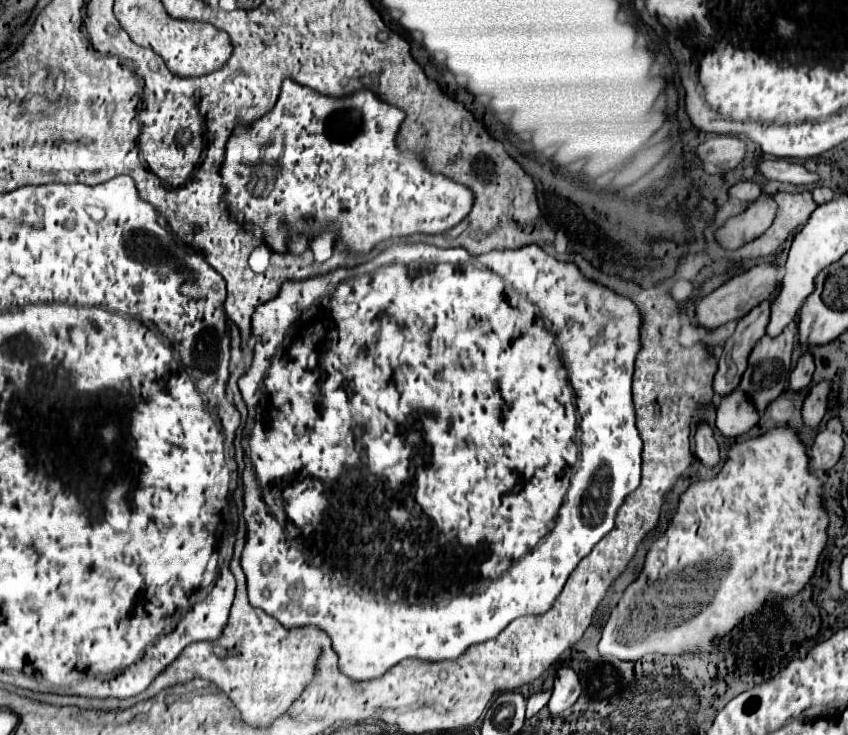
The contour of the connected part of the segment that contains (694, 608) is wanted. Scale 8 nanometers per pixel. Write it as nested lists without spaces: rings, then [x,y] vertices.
[[[777,427],[761,437],[755,437],[755,439],[749,439],[749,441],[743,441],[741,445],[735,445],[731,451],[729,451],[729,459],[727,463],[723,465],[721,473],[717,479],[713,481],[699,481],[695,485],[691,485],[687,489],[687,493],[681,495],[679,499],[679,507],[677,507],[677,513],[673,515],[671,519],[671,525],[669,529],[665,531],[665,535],[661,535],[649,549],[647,553],[647,559],[645,559],[645,567],[641,571],[641,575],[625,589],[621,601],[617,603],[617,609],[613,609],[605,629],[603,629],[603,637],[599,641],[599,651],[603,655],[617,655],[625,661],[637,661],[641,659],[645,653],[663,653],[663,655],[677,655],[681,651],[703,651],[703,649],[709,649],[711,641],[715,641],[719,635],[725,635],[729,629],[733,629],[739,619],[743,619],[745,613],[755,613],[771,593],[775,595],[795,595],[803,581],[809,581],[809,577],[815,573],[815,567],[817,567],[817,559],[827,543],[827,523],[829,523],[829,517],[827,517],[827,511],[823,509],[821,505],[821,483],[817,481],[817,477],[809,475],[807,471],[807,453],[805,453],[805,447],[799,443],[795,431],[791,429],[785,429],[785,427]]]

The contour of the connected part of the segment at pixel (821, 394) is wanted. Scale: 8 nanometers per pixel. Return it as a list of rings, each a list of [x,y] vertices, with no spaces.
[[[817,383],[811,393],[807,395],[805,403],[803,403],[803,423],[807,427],[817,427],[819,421],[823,419],[825,415],[825,409],[827,409],[827,393],[829,393],[829,385],[827,383]]]

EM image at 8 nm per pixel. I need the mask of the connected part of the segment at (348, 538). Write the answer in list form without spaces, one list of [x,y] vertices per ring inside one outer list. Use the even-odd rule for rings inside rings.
[[[425,243],[398,244],[391,245],[377,257],[387,257],[393,263],[381,265],[371,275],[367,275],[367,263],[363,263],[361,267],[355,269],[355,271],[361,269],[361,273],[365,273],[357,275],[359,277],[357,287],[355,287],[355,277],[347,277],[349,271],[339,269],[323,277],[311,277],[305,281],[287,281],[275,299],[259,305],[259,309],[255,309],[251,319],[253,337],[257,341],[255,357],[251,369],[239,379],[239,389],[248,409],[255,410],[255,414],[249,416],[255,425],[244,428],[245,436],[241,441],[245,461],[243,515],[247,521],[247,545],[243,549],[241,567],[247,575],[249,601],[253,607],[259,607],[267,615],[275,617],[287,629],[303,625],[315,625],[323,629],[331,637],[333,649],[339,655],[339,669],[355,681],[381,677],[393,665],[411,657],[431,659],[431,661],[455,659],[467,647],[495,639],[513,619],[523,615],[545,613],[557,599],[567,577],[579,565],[579,561],[585,555],[589,555],[591,549],[613,529],[615,513],[625,501],[625,497],[639,487],[641,445],[643,445],[639,431],[635,427],[635,411],[631,401],[633,361],[641,345],[639,343],[641,315],[629,299],[593,281],[587,281],[579,273],[577,265],[553,259],[543,249],[539,249],[539,245],[527,245],[503,253],[493,251],[487,255],[473,257],[465,249],[441,249]],[[331,289],[333,293],[329,297],[315,301],[315,297],[323,297],[323,293],[329,293]],[[515,289],[521,295],[525,295],[533,305],[527,305],[527,301],[523,301],[523,297],[519,297]],[[539,315],[549,323],[549,331],[545,333]],[[557,335],[559,335],[561,357],[557,353],[557,343],[555,343]],[[261,385],[263,385],[263,401],[259,401],[259,396],[256,394],[256,391],[261,391]],[[261,489],[263,497],[259,497]],[[287,539],[301,553],[291,549],[287,545]]]

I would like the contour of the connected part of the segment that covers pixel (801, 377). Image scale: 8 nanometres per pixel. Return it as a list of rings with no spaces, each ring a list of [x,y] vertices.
[[[805,353],[805,355],[799,359],[797,367],[793,369],[793,373],[791,373],[791,377],[789,377],[789,389],[791,389],[793,393],[801,391],[803,387],[807,387],[807,385],[811,383],[811,375],[813,375],[813,359],[811,359],[809,353]]]

